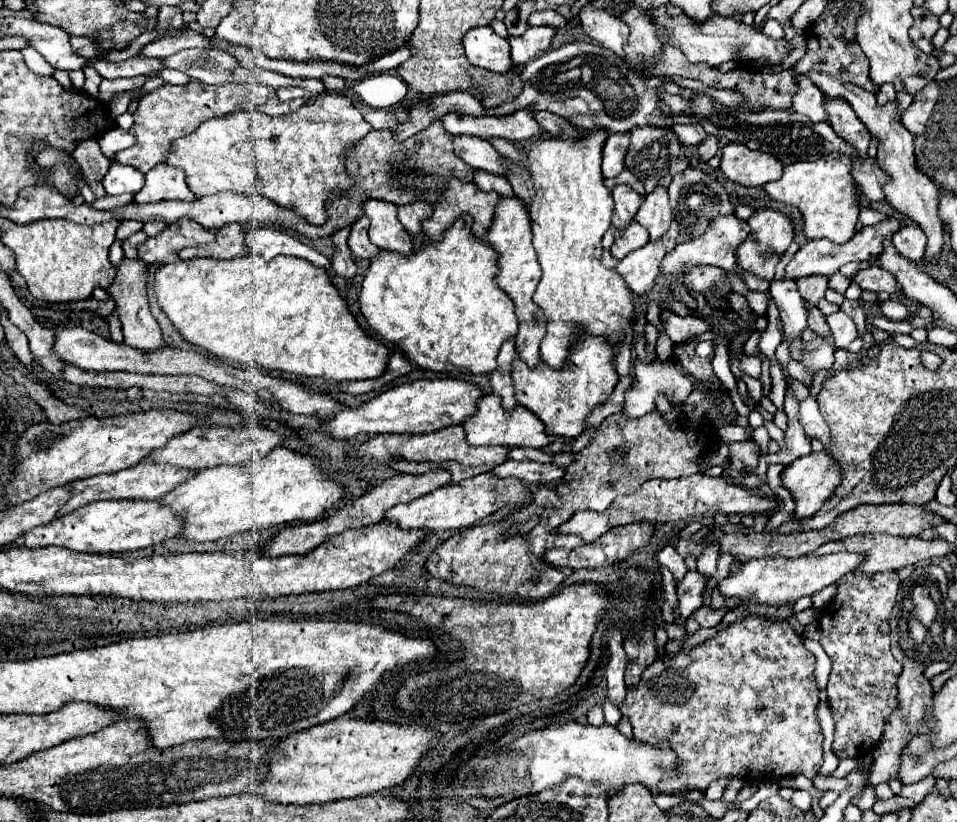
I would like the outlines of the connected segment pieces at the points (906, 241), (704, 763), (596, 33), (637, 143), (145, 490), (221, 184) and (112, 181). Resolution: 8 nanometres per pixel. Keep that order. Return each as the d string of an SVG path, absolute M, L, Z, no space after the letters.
M908 224L894 234L894 246L908 260L922 260L926 250L926 234L918 224Z
M748 616L748 618L732 622L726 630L720 630L714 638L706 640L704 644L700 644L692 650L682 650L676 656L658 658L642 674L640 684L626 694L626 702L620 706L620 712L630 718L636 740L648 742L652 746L656 746L660 742L670 742L670 746L678 754L678 758L680 758L678 774L670 776L670 778L664 778L660 782L660 792L662 794L674 794L682 786L690 786L692 790L694 788L706 790L712 780L722 778L722 776L738 776L738 778L744 778L744 780L768 782L768 780L774 780L774 776L784 778L784 776L790 776L790 774L804 774L806 778L812 780L818 774L820 766L822 766L822 740L824 740L818 718L816 718L816 708L820 704L820 698L818 698L818 688L816 688L816 680L814 680L814 666L816 666L816 658L804 648L802 636L796 634L796 630L788 622L772 622L768 618Z
M586 4L580 10L580 24L586 36L596 40L600 46L622 56L622 48L628 42L628 26L620 18L612 18L606 10L598 10Z
M636 126L630 132L630 148L626 154L626 168L644 184L646 192L654 190L654 186L670 186L672 178L690 166L690 160L684 156L682 146L672 128L662 126Z
M140 462L132 468L114 472L114 474L84 478L84 480L78 480L72 484L72 498L62 506L58 516L74 512L74 510L78 510L90 502L98 502L98 500L122 500L122 498L158 500L158 498L166 496L170 490L174 490L178 484L192 478L194 474L198 474L198 472L196 470L174 470L174 466L150 466L150 462Z
M322 92L306 100L296 112L278 118L248 110L206 120L190 136L174 140L166 162L186 172L186 184L196 198L224 190L262 194L296 210L310 224L324 224L328 190L348 190L354 184L346 172L346 152L370 130L372 126L348 96Z
M114 162L108 174L104 176L102 184L108 194L124 194L124 192L136 194L144 186L144 174L134 166L124 166Z

